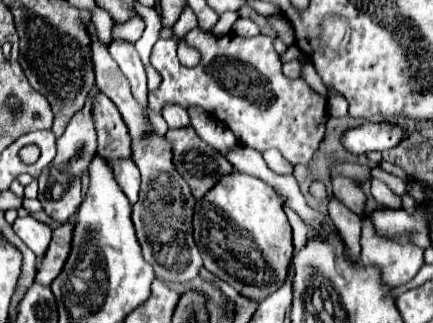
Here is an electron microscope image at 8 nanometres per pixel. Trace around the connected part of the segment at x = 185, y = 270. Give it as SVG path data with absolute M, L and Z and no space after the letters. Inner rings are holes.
M87 23L87 33L91 35L91 59L95 67L95 85L117 105L123 115L125 125L135 141L133 157L141 171L141 191L139 201L133 205L133 225L137 231L139 245L143 249L143 259L153 267L155 275L163 281L191 281L201 269L201 255L193 241L193 195L189 193L187 183L177 175L171 161L171 143L165 137L155 135L153 127L143 121L141 107L133 99L125 75L119 71L117 63L107 51L107 43L97 39L97 29L93 23Z

